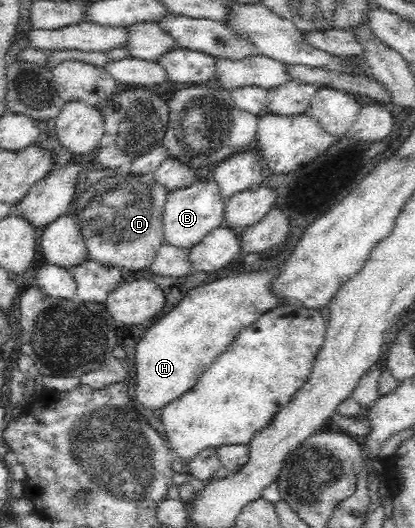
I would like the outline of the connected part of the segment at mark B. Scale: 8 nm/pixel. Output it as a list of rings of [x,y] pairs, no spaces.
[[[214,180],[195,182],[185,189],[168,193],[163,206],[161,222],[164,243],[187,251],[201,243],[210,231],[220,226],[224,203],[225,200],[220,197],[218,186]]]

